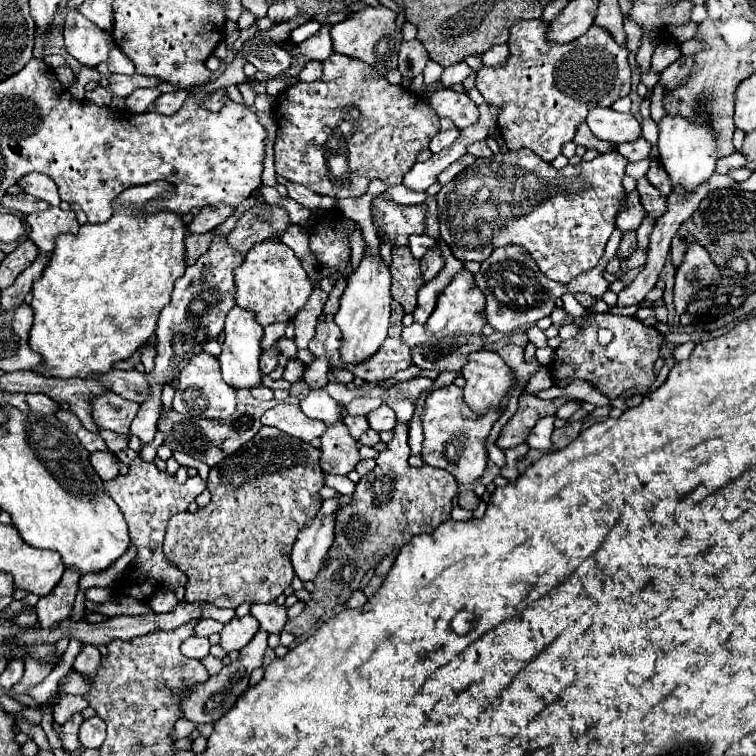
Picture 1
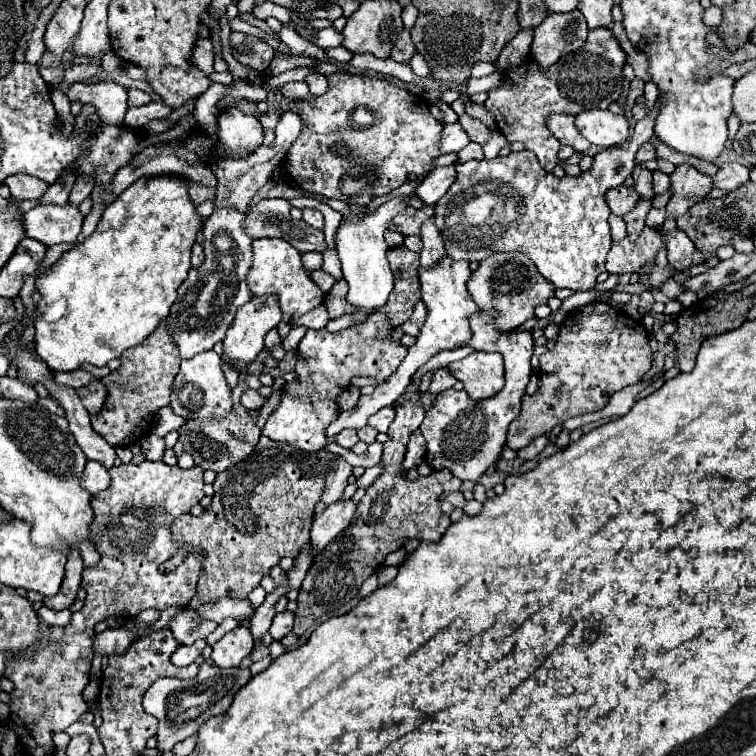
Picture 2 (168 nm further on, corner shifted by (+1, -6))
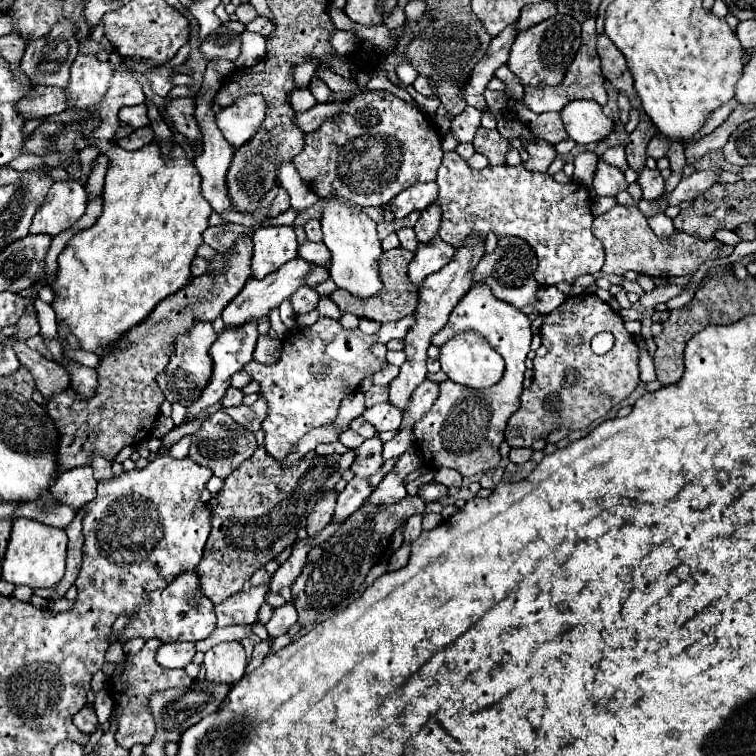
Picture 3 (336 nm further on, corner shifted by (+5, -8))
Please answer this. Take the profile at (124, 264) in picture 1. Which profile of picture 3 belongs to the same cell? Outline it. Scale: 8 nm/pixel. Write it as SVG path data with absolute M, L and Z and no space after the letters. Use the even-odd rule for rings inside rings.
M98 141L98 149L110 157L110 167L108 167L108 173L106 173L106 183L104 183L104 193L102 193L102 199L104 199L102 215L92 227L88 227L84 231L78 231L68 241L62 255L58 257L58 279L52 285L54 293L56 293L56 301L52 303L52 307L56 311L58 321L66 321L70 325L70 331L80 341L82 349L92 351L96 355L102 353L102 351L108 351L112 347L112 343L116 343L130 327L138 325L154 309L154 305L158 305L162 299L166 299L168 295L176 293L178 289L182 289L184 285L190 283L190 263L196 255L196 249L202 245L202 231L208 227L208 217L212 213L210 203L206 203L206 199L200 193L200 175L198 175L194 163L188 159L186 151L178 143L172 145L168 155L162 155L160 145L154 143L154 141L144 145L142 149L136 149L136 151L126 151L126 149L122 149L122 147L118 147L116 143L110 143L110 141Z

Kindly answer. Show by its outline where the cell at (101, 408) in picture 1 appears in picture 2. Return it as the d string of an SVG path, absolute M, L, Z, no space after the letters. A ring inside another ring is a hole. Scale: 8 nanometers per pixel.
M94 381L94 385L88 385L88 387L80 389L78 395L80 395L80 401L82 401L82 405L86 407L86 411L88 411L90 415L96 415L96 413L100 413L102 407L104 407L104 401L106 401L106 397L108 397L108 389L106 389L102 383Z

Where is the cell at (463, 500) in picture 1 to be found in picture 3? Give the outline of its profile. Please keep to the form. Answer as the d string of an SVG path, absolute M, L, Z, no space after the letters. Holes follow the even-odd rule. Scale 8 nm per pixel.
M426 483L418 489L418 495L422 497L422 501L430 503L430 501L438 501L444 499L448 495L448 489L442 483Z

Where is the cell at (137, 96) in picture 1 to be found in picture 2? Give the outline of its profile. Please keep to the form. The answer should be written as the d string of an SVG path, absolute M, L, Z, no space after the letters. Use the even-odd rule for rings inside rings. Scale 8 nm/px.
M130 89L128 93L128 107L142 107L146 103L150 103L150 95L144 93L144 91L138 91L138 89Z

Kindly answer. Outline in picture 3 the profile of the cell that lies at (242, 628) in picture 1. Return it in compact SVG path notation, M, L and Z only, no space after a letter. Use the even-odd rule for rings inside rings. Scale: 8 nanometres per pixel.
M238 641L218 643L206 653L204 659L206 681L234 685L244 675L246 665L248 661L246 661L244 647Z

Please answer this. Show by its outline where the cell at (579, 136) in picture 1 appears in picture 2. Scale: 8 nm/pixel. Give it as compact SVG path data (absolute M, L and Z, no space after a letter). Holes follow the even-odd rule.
M550 115L550 119L548 119L548 129L556 135L556 139L558 139L562 145L570 145L570 147L574 147L574 151L578 151L578 153L588 153L590 143L578 133L572 115Z

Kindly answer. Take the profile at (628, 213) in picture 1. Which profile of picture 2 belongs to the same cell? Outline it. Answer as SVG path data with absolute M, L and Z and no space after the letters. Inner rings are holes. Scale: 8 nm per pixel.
M618 185L618 187L610 189L610 193L606 193L608 207L618 217L624 217L626 213L630 213L636 207L638 199L640 199L638 193L632 187L624 187L624 185Z

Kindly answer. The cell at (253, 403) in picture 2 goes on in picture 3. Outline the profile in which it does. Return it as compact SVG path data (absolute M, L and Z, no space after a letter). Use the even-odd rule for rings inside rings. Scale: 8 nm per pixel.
M230 387L230 389L224 393L224 397L220 399L220 403L222 403L224 407L234 407L234 405L240 405L240 403L242 403L242 397L244 397L244 393L242 393L240 389Z

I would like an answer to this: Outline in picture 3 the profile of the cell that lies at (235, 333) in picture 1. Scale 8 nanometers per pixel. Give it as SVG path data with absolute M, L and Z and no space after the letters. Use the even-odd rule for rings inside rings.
M296 257L296 259L288 261L288 263L284 263L278 271L266 275L264 279L254 279L254 277L250 277L248 283L246 283L246 287L224 307L224 311L222 311L224 325L228 325L228 327L238 327L238 325L242 325L242 323L258 321L260 317L266 317L272 307L278 307L278 305L280 305L284 299L288 299L298 287L304 285L304 277L308 275L308 271L310 271L312 267L314 267L312 263L308 263L308 261L300 259L300 257Z

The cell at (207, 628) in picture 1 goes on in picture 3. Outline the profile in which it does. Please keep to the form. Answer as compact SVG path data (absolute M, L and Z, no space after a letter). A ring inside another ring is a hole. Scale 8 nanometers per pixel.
M190 569L184 571L182 575L176 575L174 581L168 583L164 591L148 593L146 603L136 607L136 611L128 617L128 625L124 627L120 643L136 637L160 639L162 643L178 643L178 641L196 643L200 639L206 639L214 629L216 629L214 603L206 599L206 595L202 593L196 569Z

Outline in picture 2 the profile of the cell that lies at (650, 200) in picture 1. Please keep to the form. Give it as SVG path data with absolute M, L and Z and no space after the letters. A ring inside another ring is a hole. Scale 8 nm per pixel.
M636 165L632 177L634 177L634 189L638 191L638 195L642 199L654 199L656 197L654 189L652 189L652 181L650 181L652 173L648 169L644 169L642 165Z

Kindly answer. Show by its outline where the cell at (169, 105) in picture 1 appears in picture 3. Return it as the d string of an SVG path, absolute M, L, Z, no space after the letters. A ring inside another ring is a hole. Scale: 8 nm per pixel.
M140 103L140 105L134 105L134 107L122 107L120 113L118 113L118 119L120 119L122 123L132 125L134 129L138 129L138 127L146 127L146 125L148 125L146 105Z

